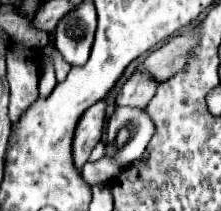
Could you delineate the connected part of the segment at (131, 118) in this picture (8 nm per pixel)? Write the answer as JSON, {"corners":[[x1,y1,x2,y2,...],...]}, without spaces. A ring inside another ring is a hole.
{"corners":[[117,108,107,126,107,156,128,165,142,157,155,124,145,108]]}

